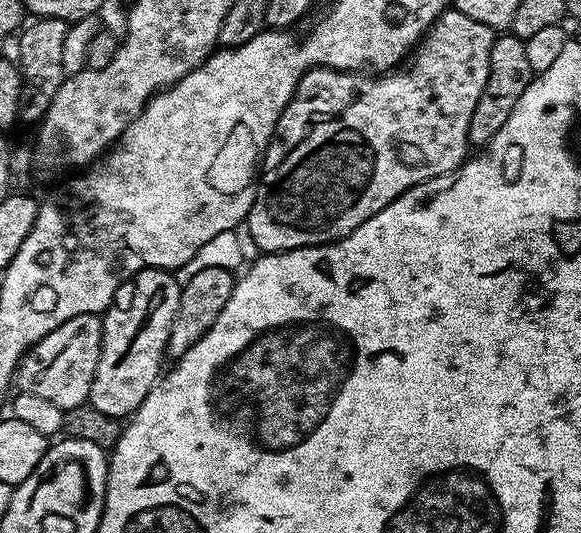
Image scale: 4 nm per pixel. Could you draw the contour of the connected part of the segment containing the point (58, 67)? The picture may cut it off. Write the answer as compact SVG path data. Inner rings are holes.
M38 18L30 23L34 24L27 23L20 32L21 53L18 66L22 69L22 93L18 119L23 125L38 126L45 118L48 106L52 106L52 98L56 98L60 86L66 81L63 51L68 24L60 18Z

